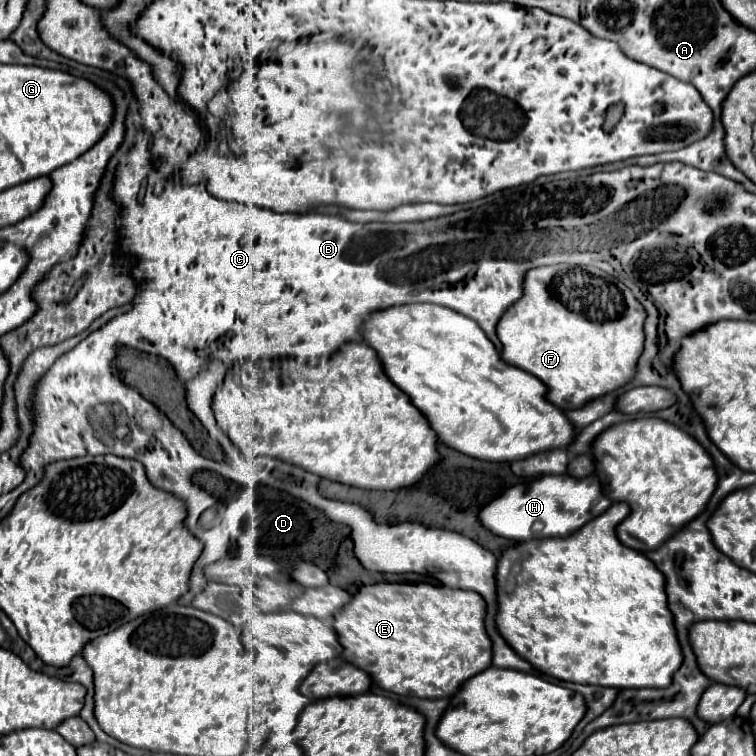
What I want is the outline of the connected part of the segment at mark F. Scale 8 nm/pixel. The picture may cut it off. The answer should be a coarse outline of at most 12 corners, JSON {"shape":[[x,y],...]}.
{"shape":[[594,266],[526,272],[502,360],[576,410],[632,378],[642,304]]}

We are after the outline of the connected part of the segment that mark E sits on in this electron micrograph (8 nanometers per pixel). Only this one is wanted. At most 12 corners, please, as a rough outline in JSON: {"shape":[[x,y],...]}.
{"shape":[[368,584],[342,658],[400,696],[450,698],[492,664],[484,600]]}

